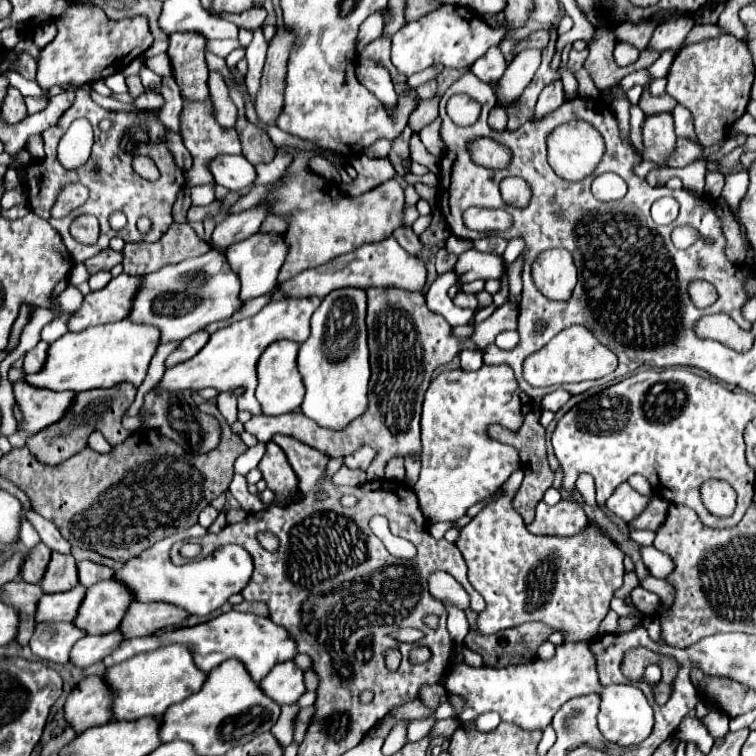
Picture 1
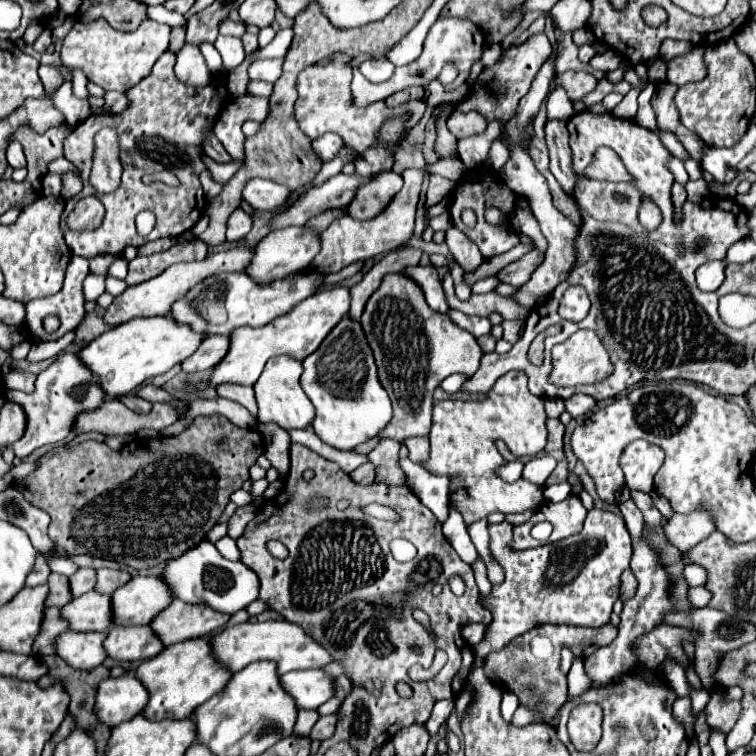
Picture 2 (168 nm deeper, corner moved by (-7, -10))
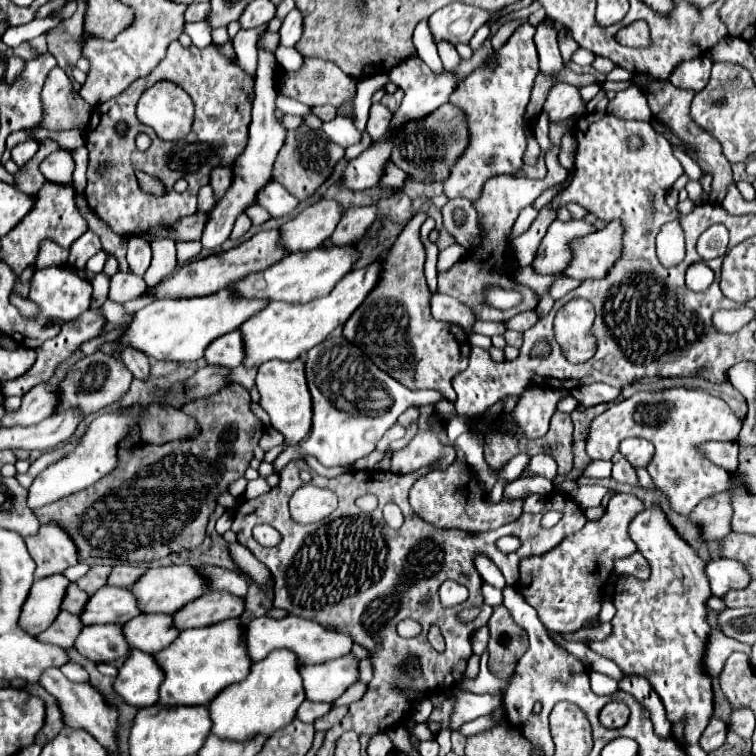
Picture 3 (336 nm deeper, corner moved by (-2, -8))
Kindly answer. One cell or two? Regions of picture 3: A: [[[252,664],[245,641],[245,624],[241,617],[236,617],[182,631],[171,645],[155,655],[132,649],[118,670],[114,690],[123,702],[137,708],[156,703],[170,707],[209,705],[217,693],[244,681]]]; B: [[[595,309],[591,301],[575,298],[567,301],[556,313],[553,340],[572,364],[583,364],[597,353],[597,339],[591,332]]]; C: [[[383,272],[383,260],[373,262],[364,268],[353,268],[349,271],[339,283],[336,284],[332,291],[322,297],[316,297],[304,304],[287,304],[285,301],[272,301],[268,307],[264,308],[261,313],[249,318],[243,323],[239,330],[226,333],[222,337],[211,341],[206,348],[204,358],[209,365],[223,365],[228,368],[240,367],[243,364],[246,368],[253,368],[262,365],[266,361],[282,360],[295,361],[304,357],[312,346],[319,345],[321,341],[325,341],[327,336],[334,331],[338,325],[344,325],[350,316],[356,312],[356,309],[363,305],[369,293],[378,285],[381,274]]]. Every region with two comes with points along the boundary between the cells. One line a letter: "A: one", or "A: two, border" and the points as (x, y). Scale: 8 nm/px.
A: two, border (155, 655), (153, 659), (164, 676), (157, 690), (159, 702)
B: one
C: two, border (239, 330), (244, 348), (242, 363)

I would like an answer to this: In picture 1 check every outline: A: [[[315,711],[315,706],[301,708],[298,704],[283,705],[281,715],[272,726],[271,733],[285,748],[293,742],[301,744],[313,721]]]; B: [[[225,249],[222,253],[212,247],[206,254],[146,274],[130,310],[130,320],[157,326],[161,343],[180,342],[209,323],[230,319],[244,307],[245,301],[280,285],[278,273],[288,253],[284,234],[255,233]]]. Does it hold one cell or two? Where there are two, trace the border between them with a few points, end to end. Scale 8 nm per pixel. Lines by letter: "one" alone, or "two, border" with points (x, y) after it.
A: two, border (301, 708), (294, 722), (293, 741)
B: two, border (225, 253), (229, 266), (239, 279), (239, 297), (244, 302)

